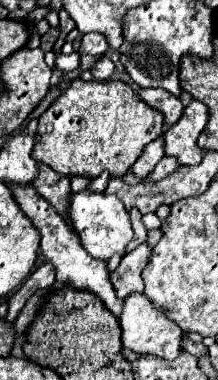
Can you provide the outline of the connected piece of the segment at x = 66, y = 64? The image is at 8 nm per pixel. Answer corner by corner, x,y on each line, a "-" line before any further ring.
73,52
70,55
59,54
56,57
55,65
60,71
67,73
76,70
80,65
79,52

